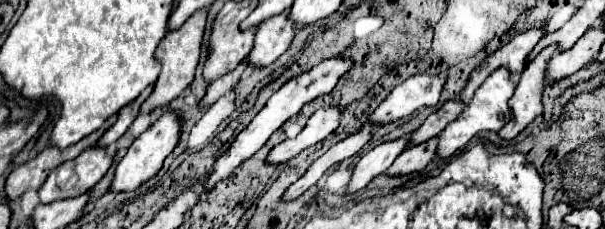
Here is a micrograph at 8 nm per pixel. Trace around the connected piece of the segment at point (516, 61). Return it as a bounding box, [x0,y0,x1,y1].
[461,26,545,104]

